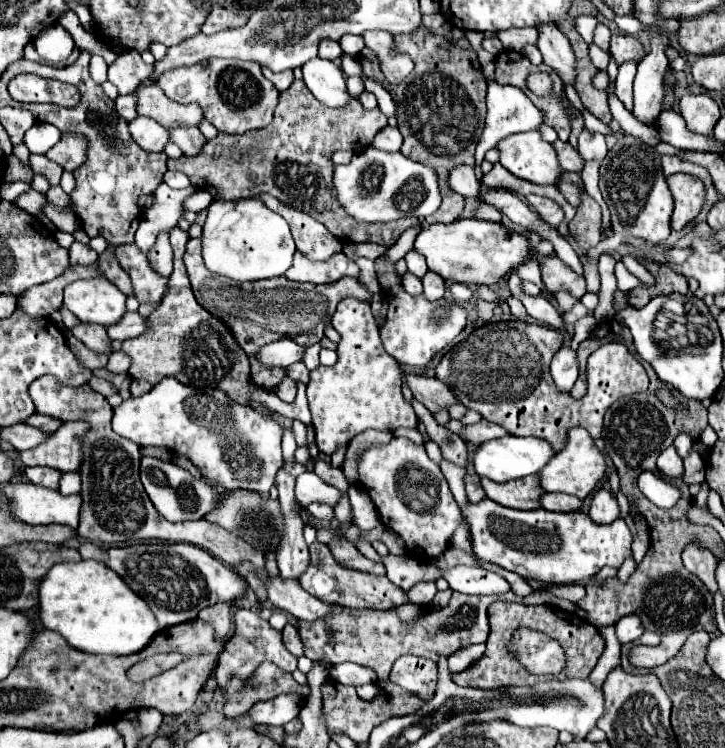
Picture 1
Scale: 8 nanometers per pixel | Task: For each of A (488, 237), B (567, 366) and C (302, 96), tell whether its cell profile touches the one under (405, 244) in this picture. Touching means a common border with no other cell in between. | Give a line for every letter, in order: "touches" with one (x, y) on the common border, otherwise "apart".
A: touches (416, 237)
B: apart
C: touches (402, 232)

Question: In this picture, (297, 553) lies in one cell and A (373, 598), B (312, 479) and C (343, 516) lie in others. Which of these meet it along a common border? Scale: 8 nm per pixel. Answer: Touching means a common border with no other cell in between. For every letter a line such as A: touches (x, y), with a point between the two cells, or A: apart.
A: touches (309, 561)
B: touches (294, 493)
C: apart

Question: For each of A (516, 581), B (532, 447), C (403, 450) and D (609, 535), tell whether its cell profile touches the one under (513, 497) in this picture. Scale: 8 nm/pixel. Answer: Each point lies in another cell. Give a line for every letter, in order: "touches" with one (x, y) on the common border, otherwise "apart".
A: apart
B: touches (507, 481)
C: apart
D: touches (510, 507)

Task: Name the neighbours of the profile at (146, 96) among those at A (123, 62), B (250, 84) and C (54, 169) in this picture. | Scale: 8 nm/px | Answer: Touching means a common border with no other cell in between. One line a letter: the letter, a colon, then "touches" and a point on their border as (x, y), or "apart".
A: touches (139, 85)
B: touches (179, 102)
C: apart

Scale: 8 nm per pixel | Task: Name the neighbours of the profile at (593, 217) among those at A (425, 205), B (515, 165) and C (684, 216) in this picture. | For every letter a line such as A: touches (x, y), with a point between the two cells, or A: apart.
A: apart
B: apart
C: apart

